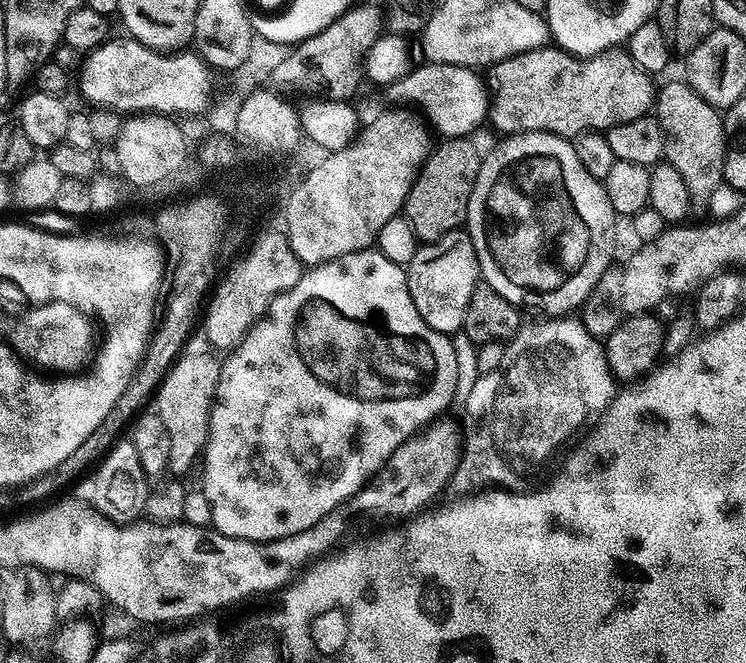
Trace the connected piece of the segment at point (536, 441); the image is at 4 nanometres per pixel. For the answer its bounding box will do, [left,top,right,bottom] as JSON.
[450,318,618,498]

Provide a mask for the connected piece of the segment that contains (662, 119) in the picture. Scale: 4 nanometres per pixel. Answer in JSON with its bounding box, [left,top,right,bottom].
[654,81,727,207]

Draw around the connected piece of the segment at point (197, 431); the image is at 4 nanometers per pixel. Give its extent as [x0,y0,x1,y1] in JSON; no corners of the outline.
[154,355,218,478]

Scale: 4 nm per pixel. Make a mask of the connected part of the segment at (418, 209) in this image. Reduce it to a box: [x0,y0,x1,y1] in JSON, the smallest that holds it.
[402,138,482,242]

